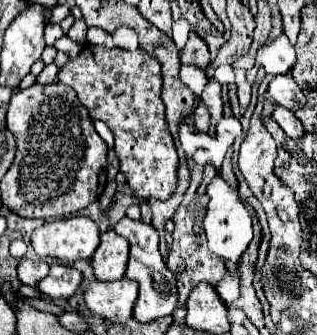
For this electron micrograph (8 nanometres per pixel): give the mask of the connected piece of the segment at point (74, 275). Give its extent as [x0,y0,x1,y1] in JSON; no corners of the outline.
[38,265,82,299]

